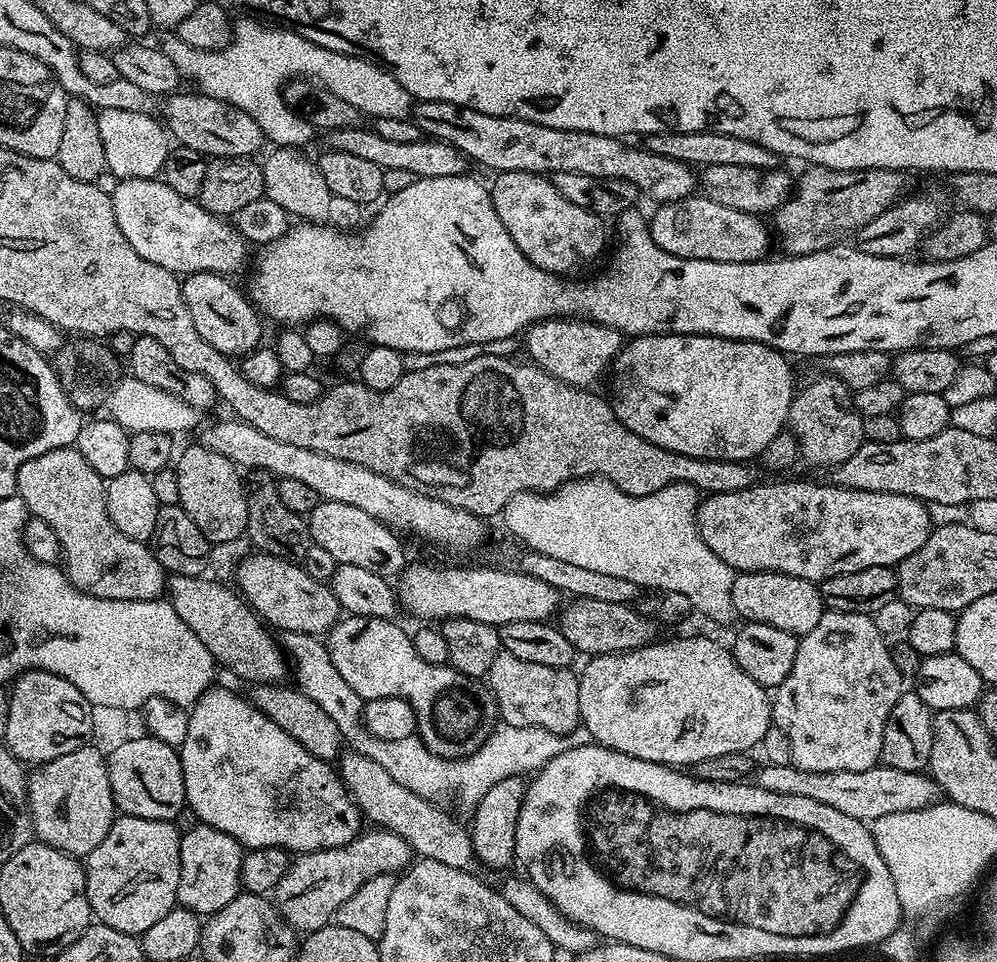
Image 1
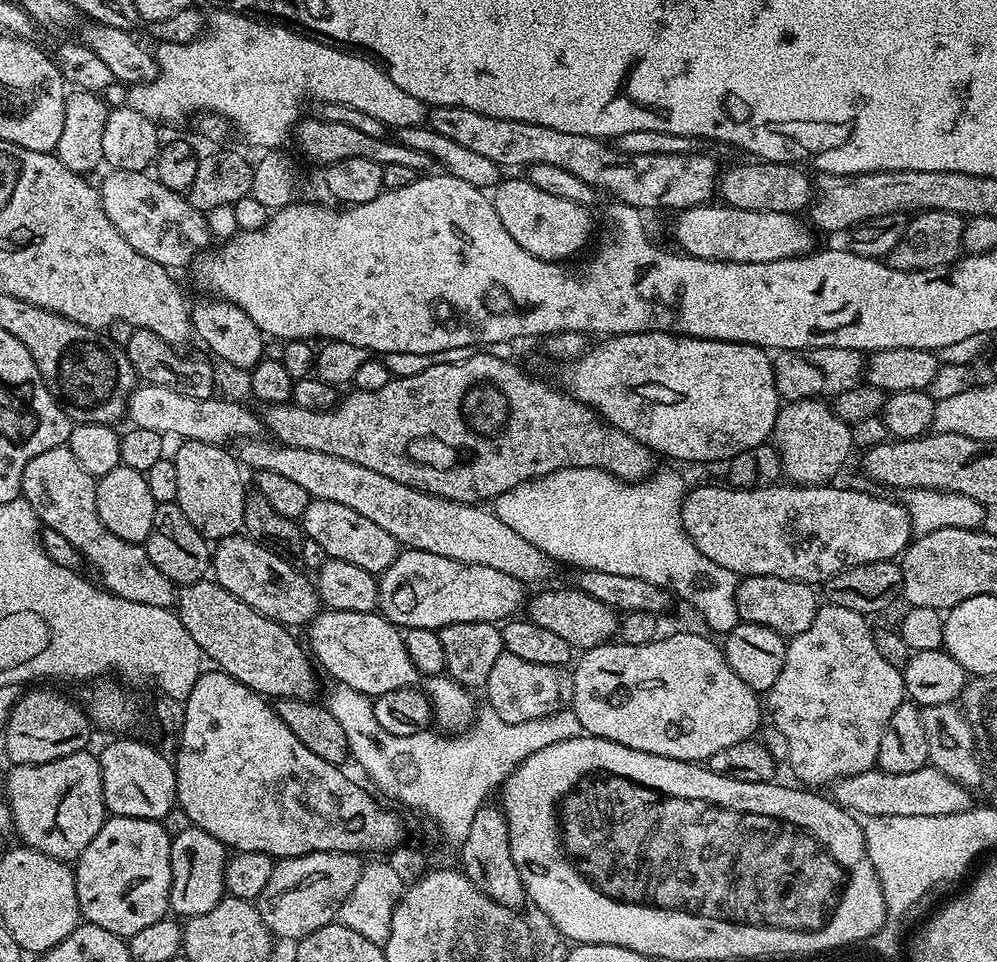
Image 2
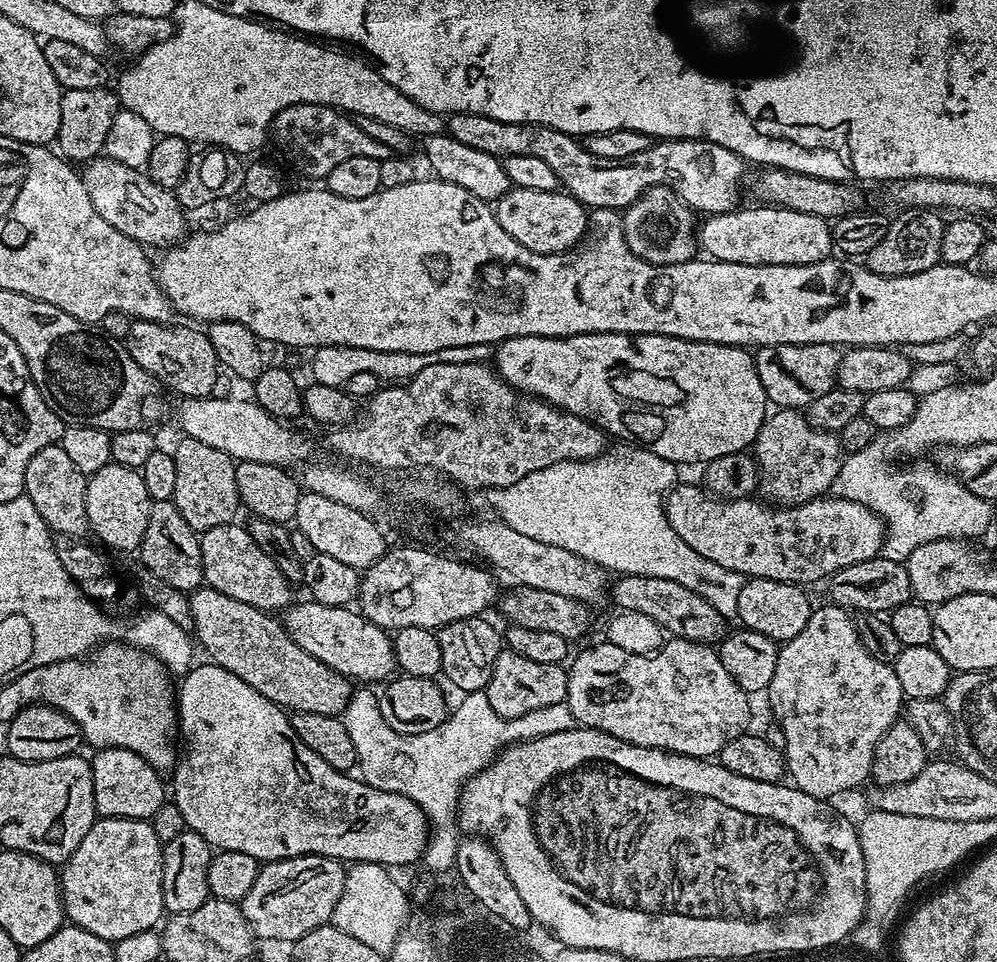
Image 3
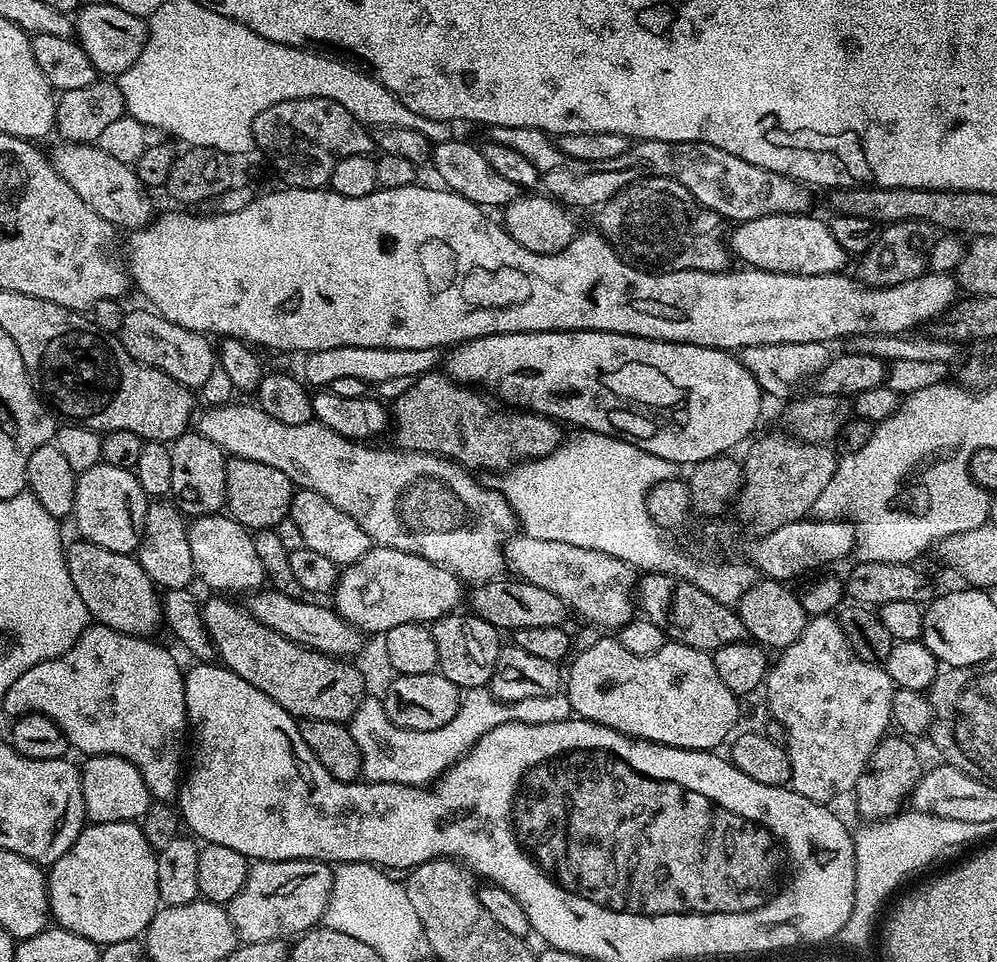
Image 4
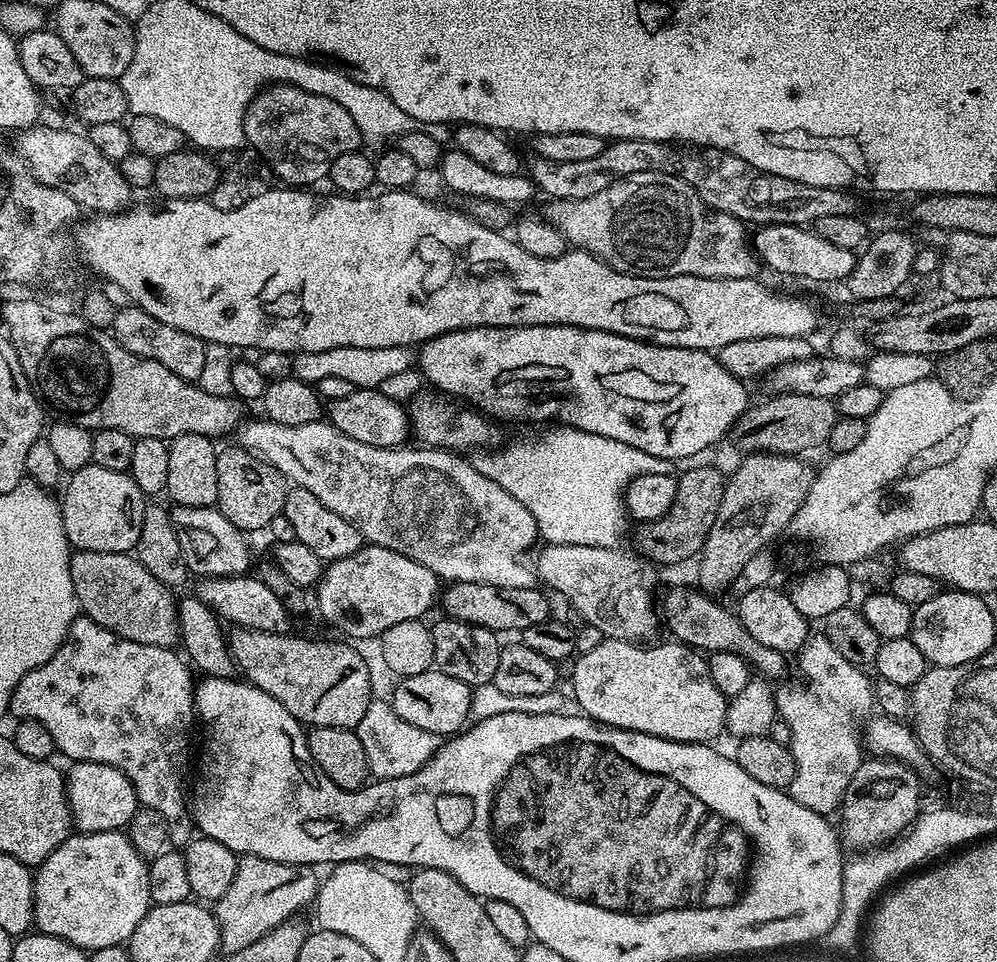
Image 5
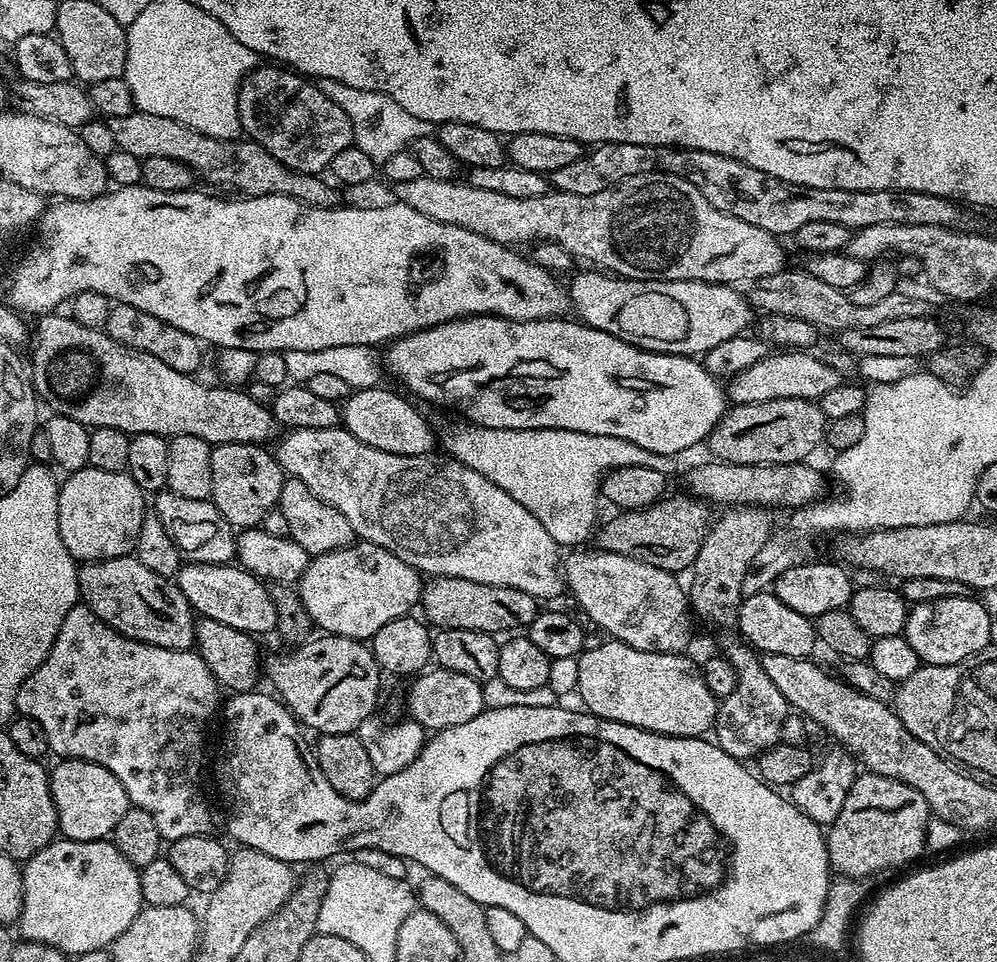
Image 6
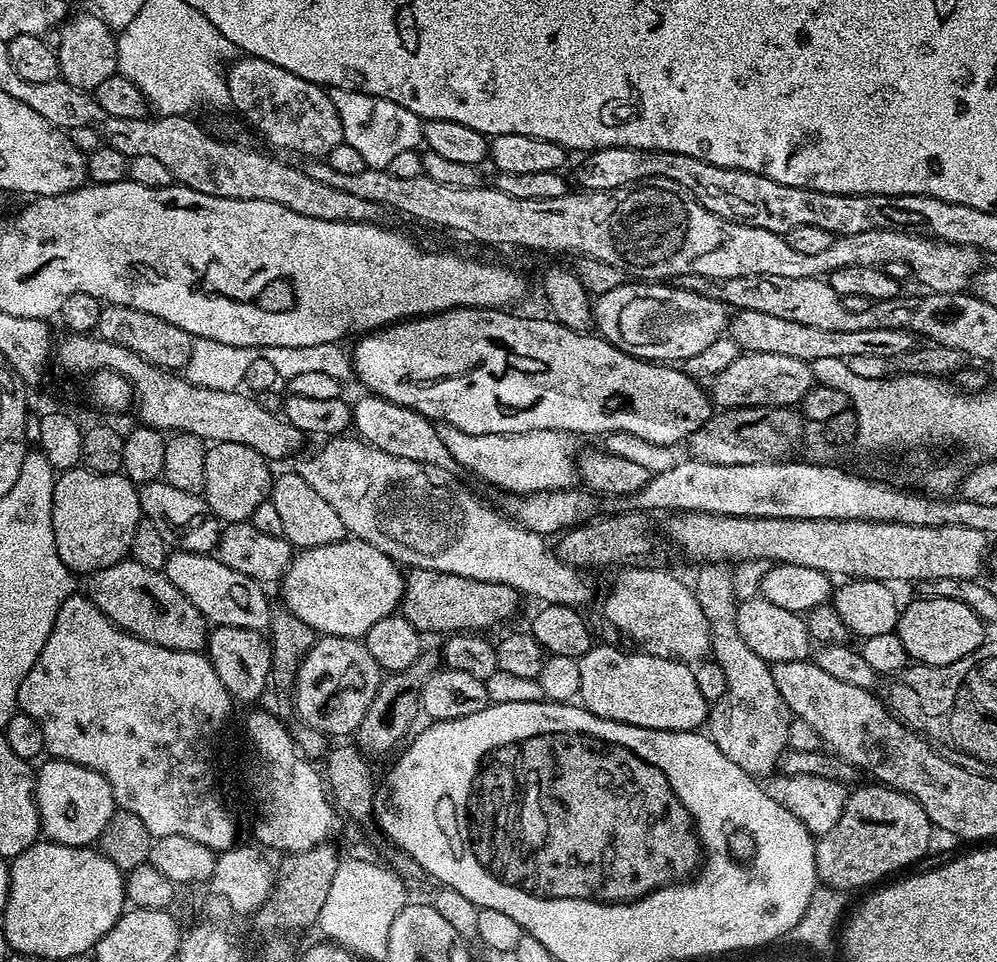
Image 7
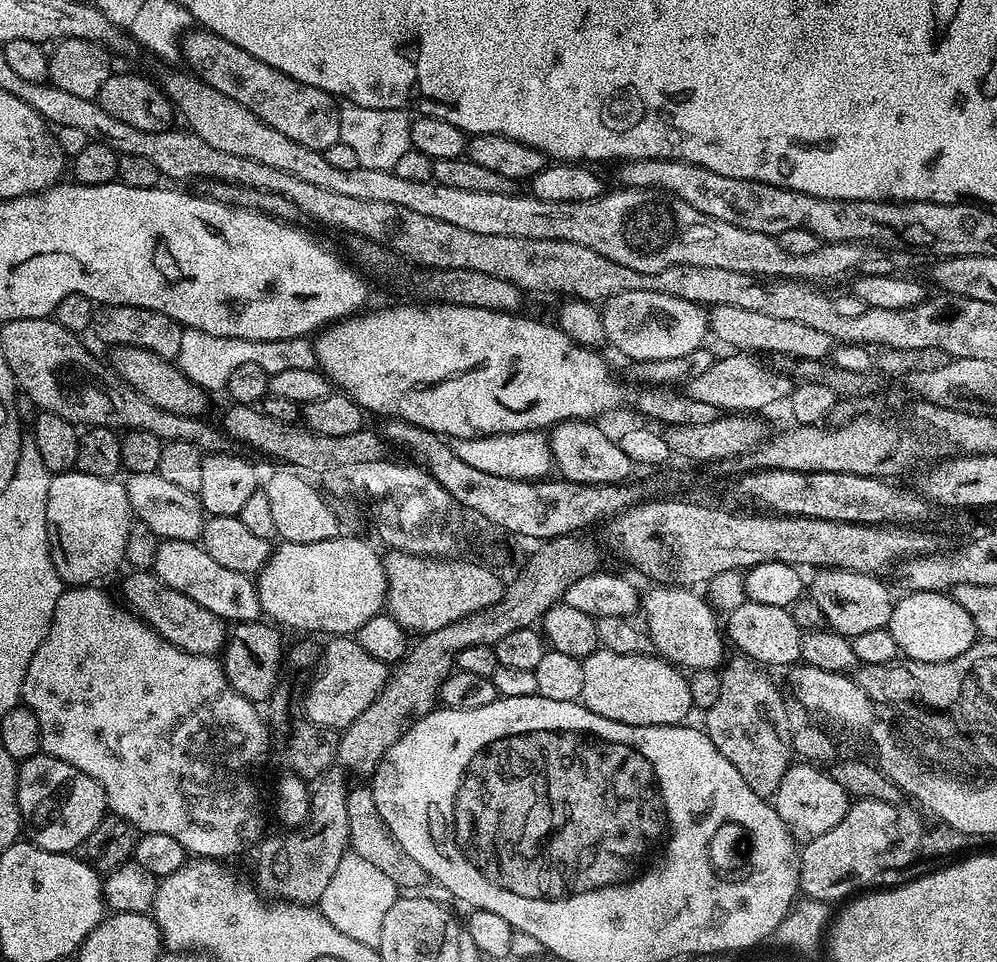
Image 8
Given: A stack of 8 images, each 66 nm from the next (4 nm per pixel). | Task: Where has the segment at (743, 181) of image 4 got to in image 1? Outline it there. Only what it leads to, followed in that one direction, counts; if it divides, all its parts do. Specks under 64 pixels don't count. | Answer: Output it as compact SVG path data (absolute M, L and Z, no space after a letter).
M421 100L413 107L411 119L416 121L425 137L453 144L459 152L464 153L469 161L481 164L484 168L493 168L493 173L501 172L569 172L570 174L590 174L590 178L614 178L628 180L636 185L637 193L656 200L657 205L667 204L693 195L698 188L698 176L691 164L674 162L670 158L662 158L648 151L643 146L631 148L631 143L614 136L590 134L578 130L558 130L550 126L535 124L529 120L520 120L517 116L491 116L478 110L470 110L466 106L458 106L454 102L438 102L437 100Z

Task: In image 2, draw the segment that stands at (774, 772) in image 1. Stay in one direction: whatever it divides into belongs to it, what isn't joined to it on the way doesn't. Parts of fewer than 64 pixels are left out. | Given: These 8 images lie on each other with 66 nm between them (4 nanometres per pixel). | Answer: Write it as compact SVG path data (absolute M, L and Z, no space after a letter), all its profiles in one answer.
M925 766L910 770L910 774L890 774L873 770L837 780L830 788L831 799L841 808L860 818L878 815L897 815L899 817L925 817L927 815L958 814L973 807L973 793L964 785L954 782L942 770Z

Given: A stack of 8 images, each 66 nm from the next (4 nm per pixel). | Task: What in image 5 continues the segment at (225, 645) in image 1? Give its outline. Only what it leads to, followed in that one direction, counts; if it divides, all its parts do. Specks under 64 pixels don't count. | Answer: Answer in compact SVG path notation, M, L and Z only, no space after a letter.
M233 627L227 633L228 648L232 659L236 661L239 675L258 690L270 694L301 725L317 728L318 726L338 726L339 728L356 729L362 722L362 714L374 699L372 692L372 672L364 661L364 656L351 643L339 644L336 640L307 640L304 636L292 636L288 632L263 632L253 628Z

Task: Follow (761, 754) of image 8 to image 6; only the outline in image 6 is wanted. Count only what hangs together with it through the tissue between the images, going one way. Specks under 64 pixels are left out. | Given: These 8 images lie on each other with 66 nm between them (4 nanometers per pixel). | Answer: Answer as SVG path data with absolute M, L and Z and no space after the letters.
M750 504L728 506L720 517L715 517L709 527L706 538L698 550L698 558L694 558L690 569L692 581L686 584L686 595L691 611L709 620L724 633L720 636L719 651L734 666L734 674L738 680L734 691L719 701L716 709L714 740L726 754L741 762L760 757L768 748L779 744L783 719L790 713L786 698L782 698L778 686L770 682L766 670L762 670L760 656L751 644L738 635L736 623L740 601L744 599L742 582L748 576L754 554L768 544L772 536L773 513L766 508L758 508Z

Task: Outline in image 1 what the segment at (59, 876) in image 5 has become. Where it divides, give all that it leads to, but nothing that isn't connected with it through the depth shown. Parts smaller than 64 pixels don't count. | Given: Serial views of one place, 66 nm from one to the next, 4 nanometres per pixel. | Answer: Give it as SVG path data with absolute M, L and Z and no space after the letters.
M117 815L116 821L112 823L110 834L106 834L106 838L102 838L102 842L98 842L98 846L94 846L94 850L83 861L84 873L86 874L86 898L92 907L93 917L99 923L110 926L114 930L122 930L126 934L137 938L143 936L146 930L150 930L150 926L154 926L154 922L162 922L162 918L166 918L166 914L170 914L170 910L177 907L176 895L178 894L181 835L182 833L171 820L151 820L150 818L138 818L137 816Z

